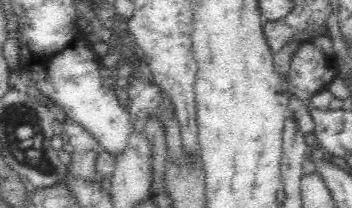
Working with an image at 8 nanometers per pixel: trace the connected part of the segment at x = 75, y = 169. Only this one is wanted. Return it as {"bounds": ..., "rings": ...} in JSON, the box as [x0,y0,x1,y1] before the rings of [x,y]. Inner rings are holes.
{"bounds":[62,118,101,179],"rings":[[[67,118],[64,122],[62,136],[73,147],[72,162],[68,164],[68,169],[74,175],[82,175],[88,179],[99,177],[95,168],[95,158],[99,153],[101,146],[83,126],[76,124],[73,120]]]}

